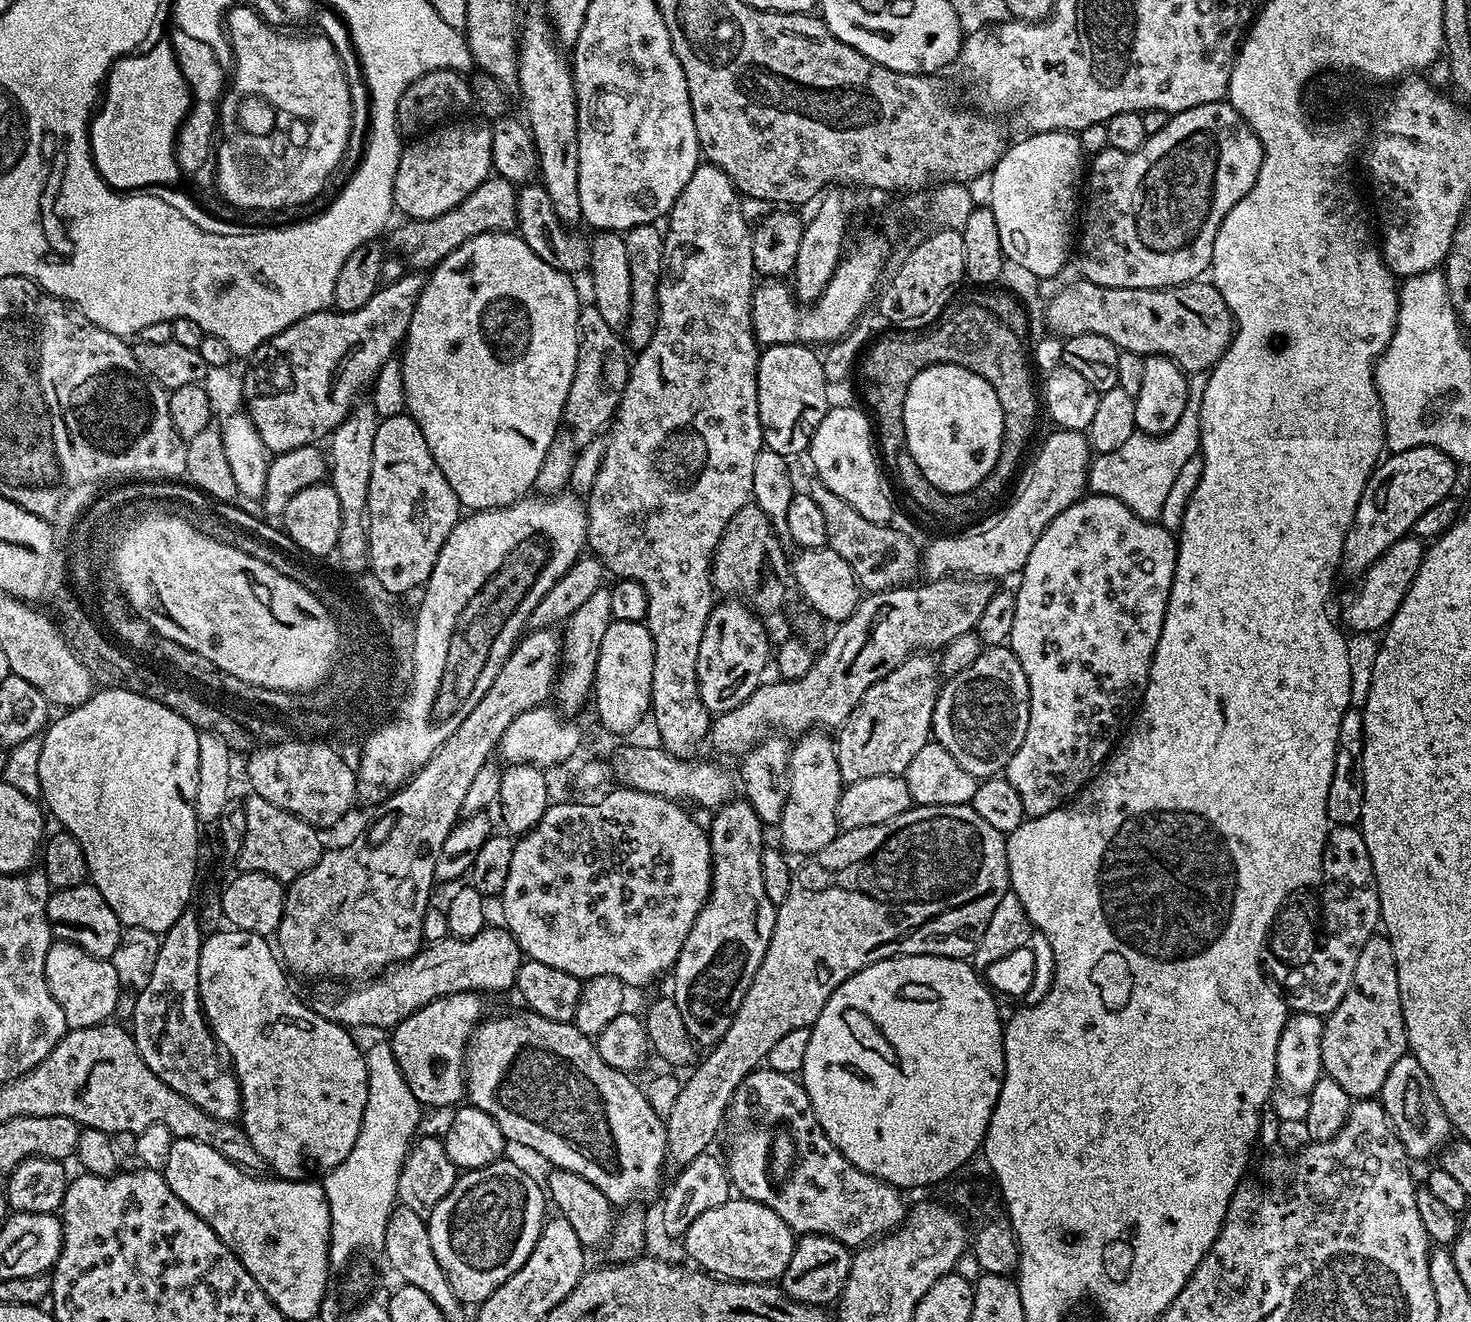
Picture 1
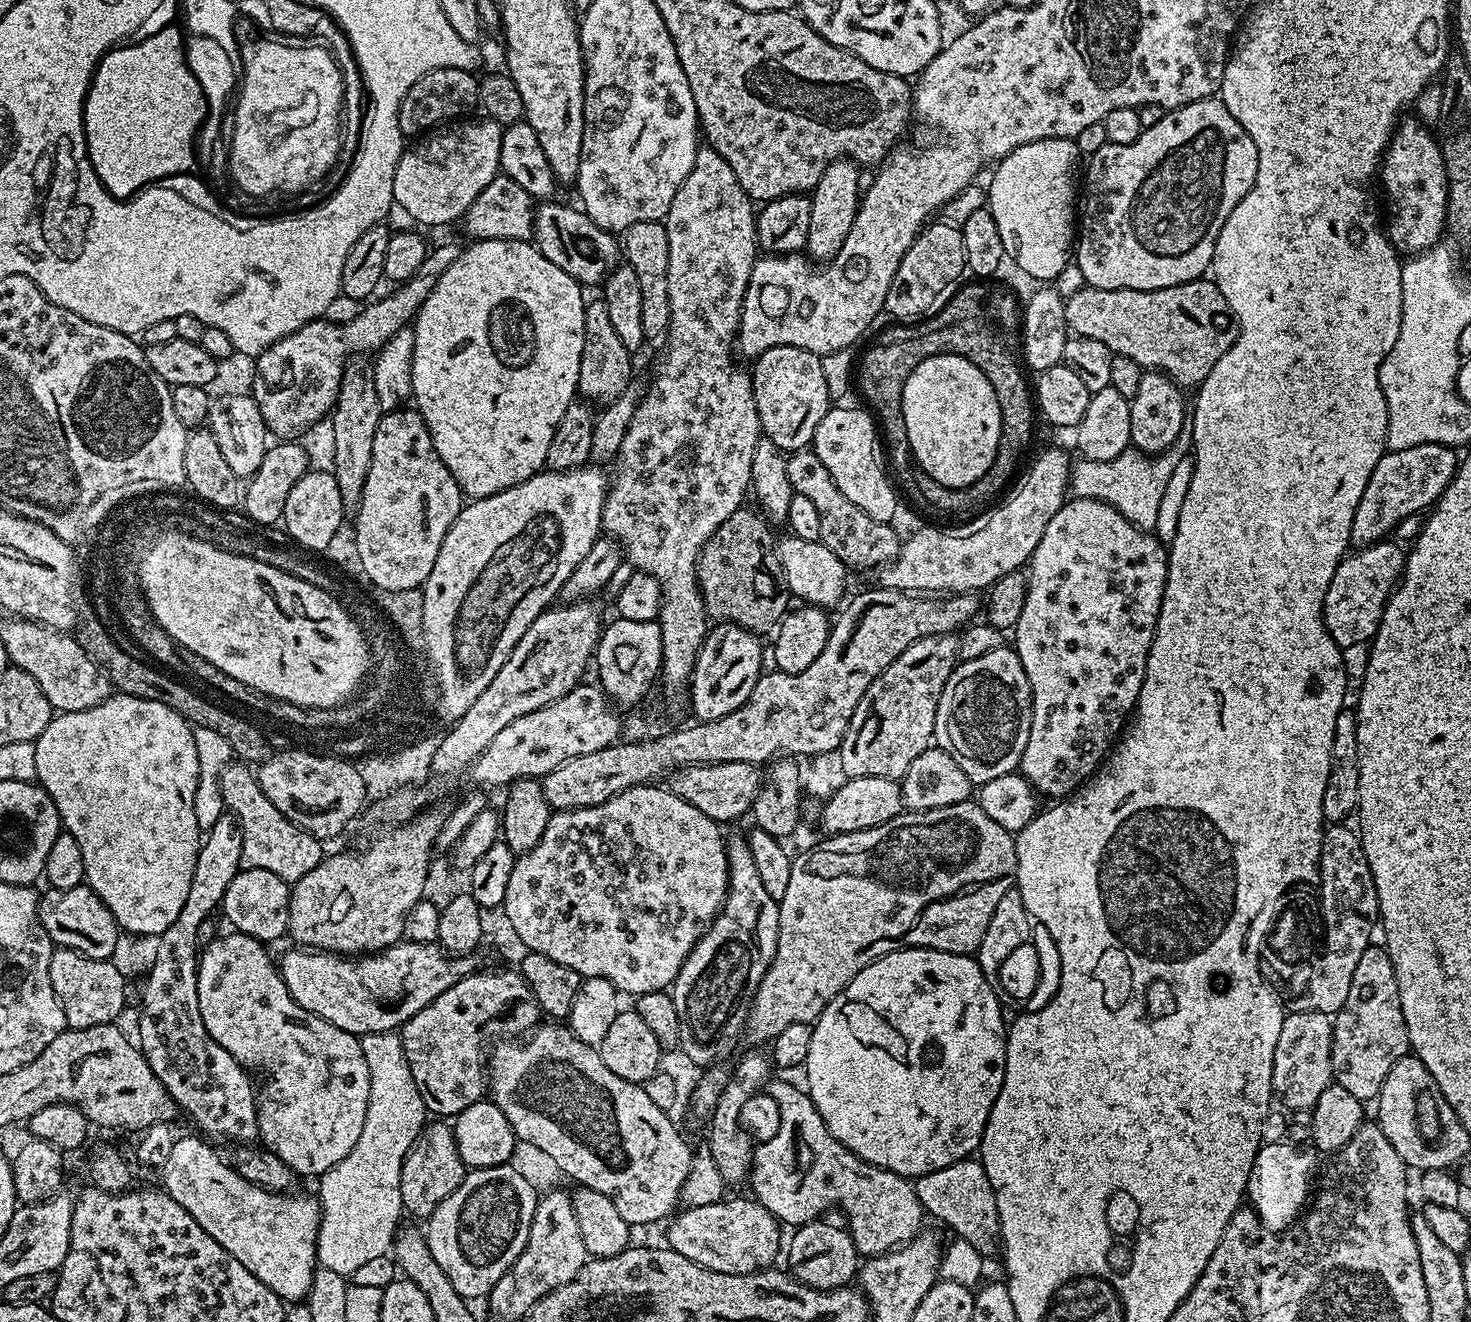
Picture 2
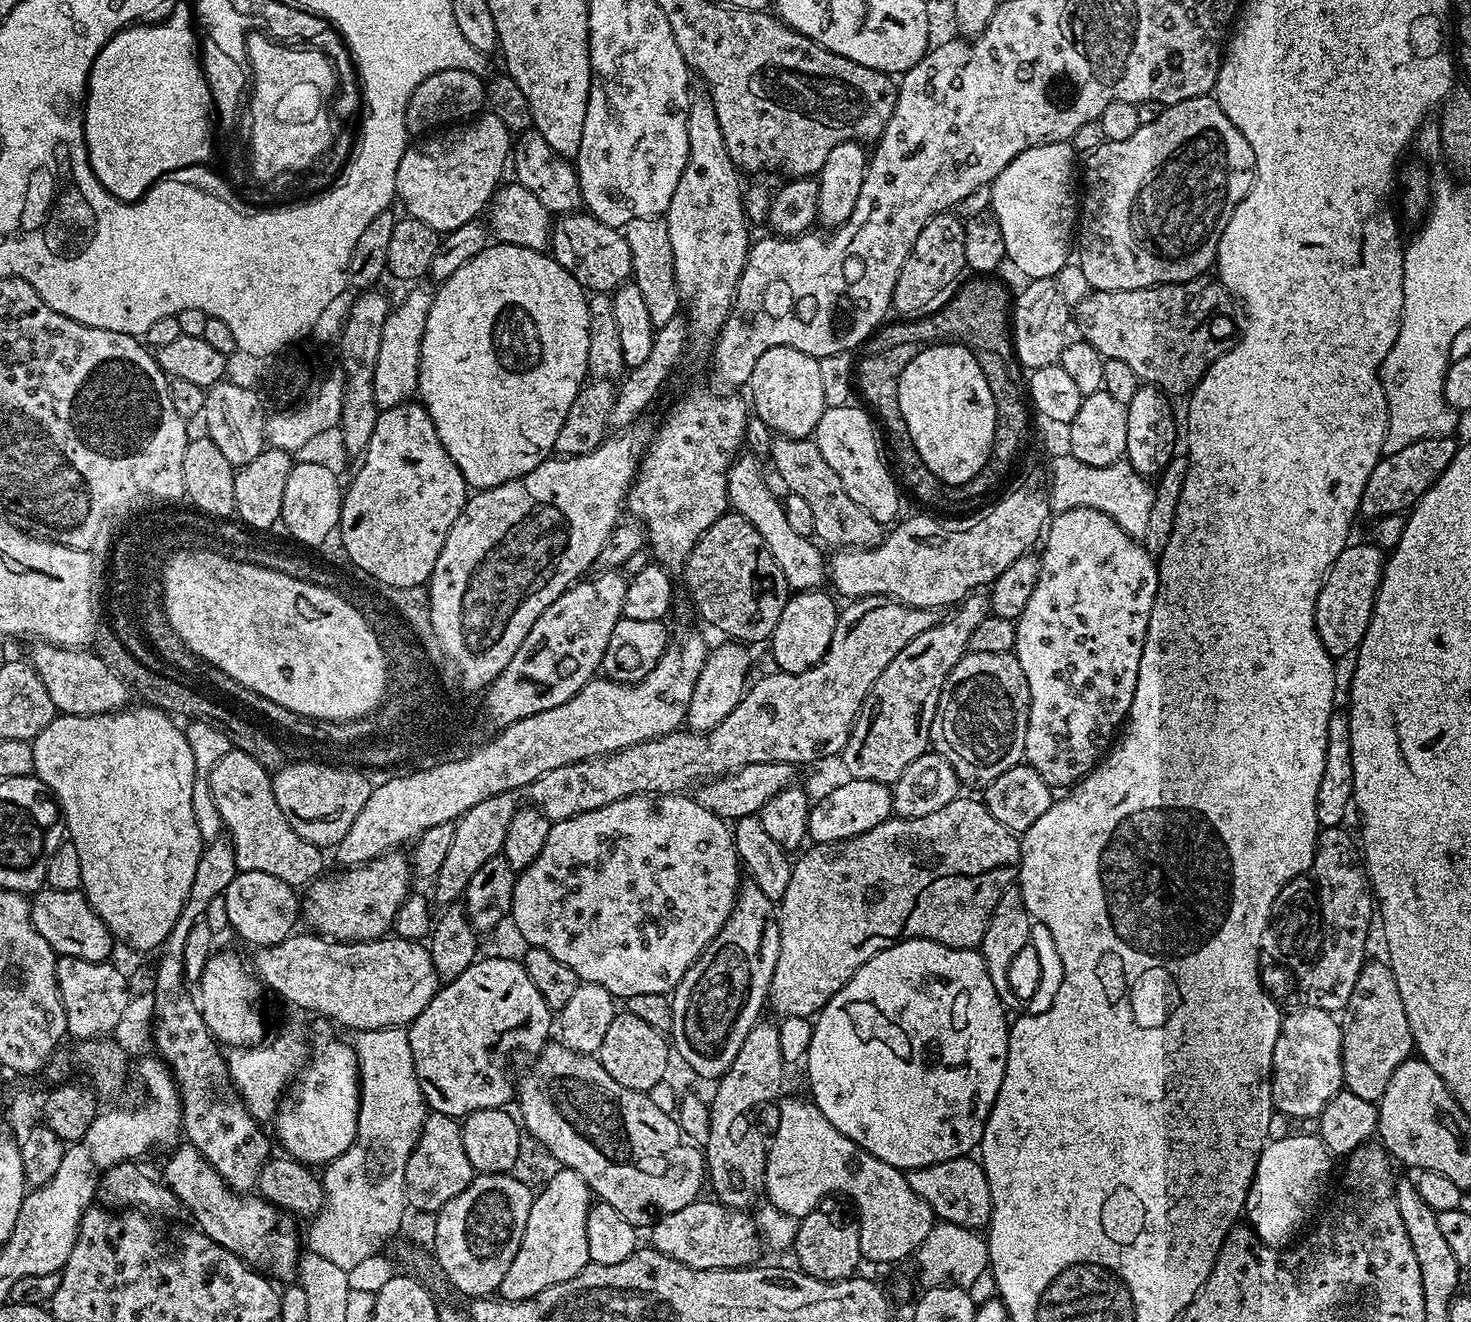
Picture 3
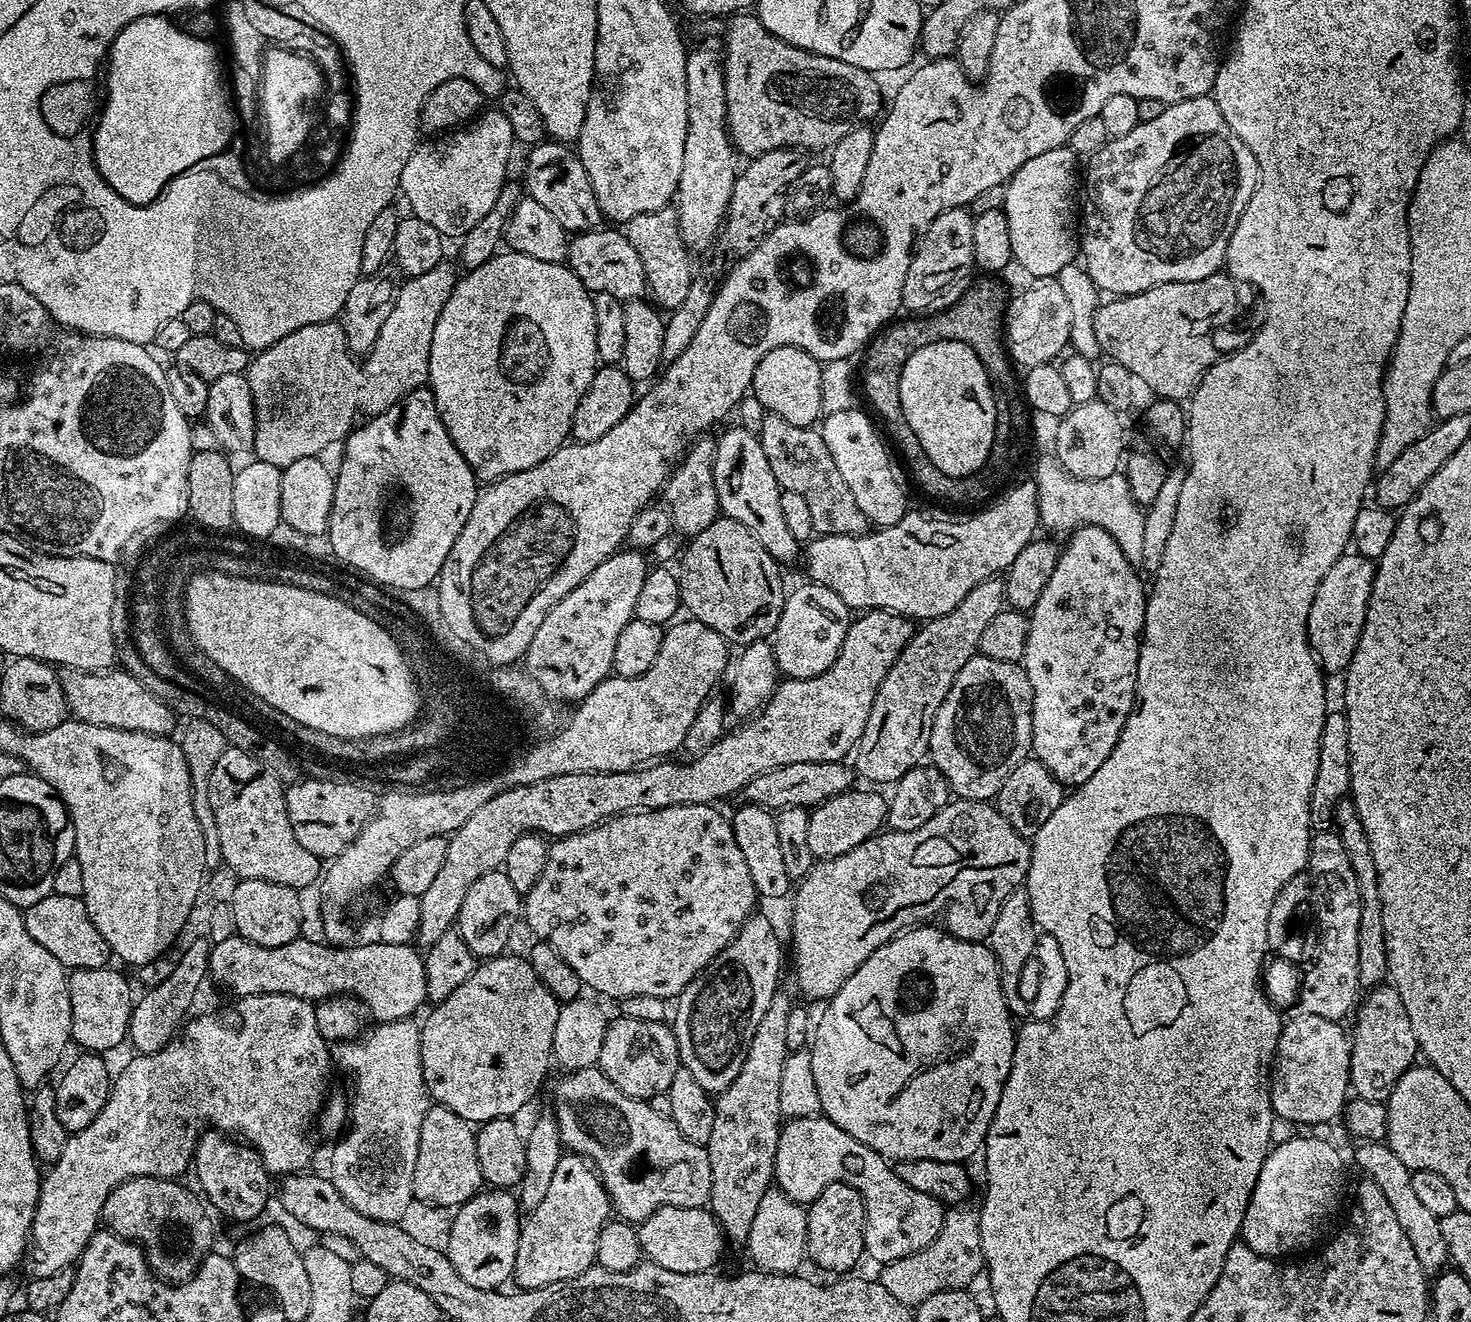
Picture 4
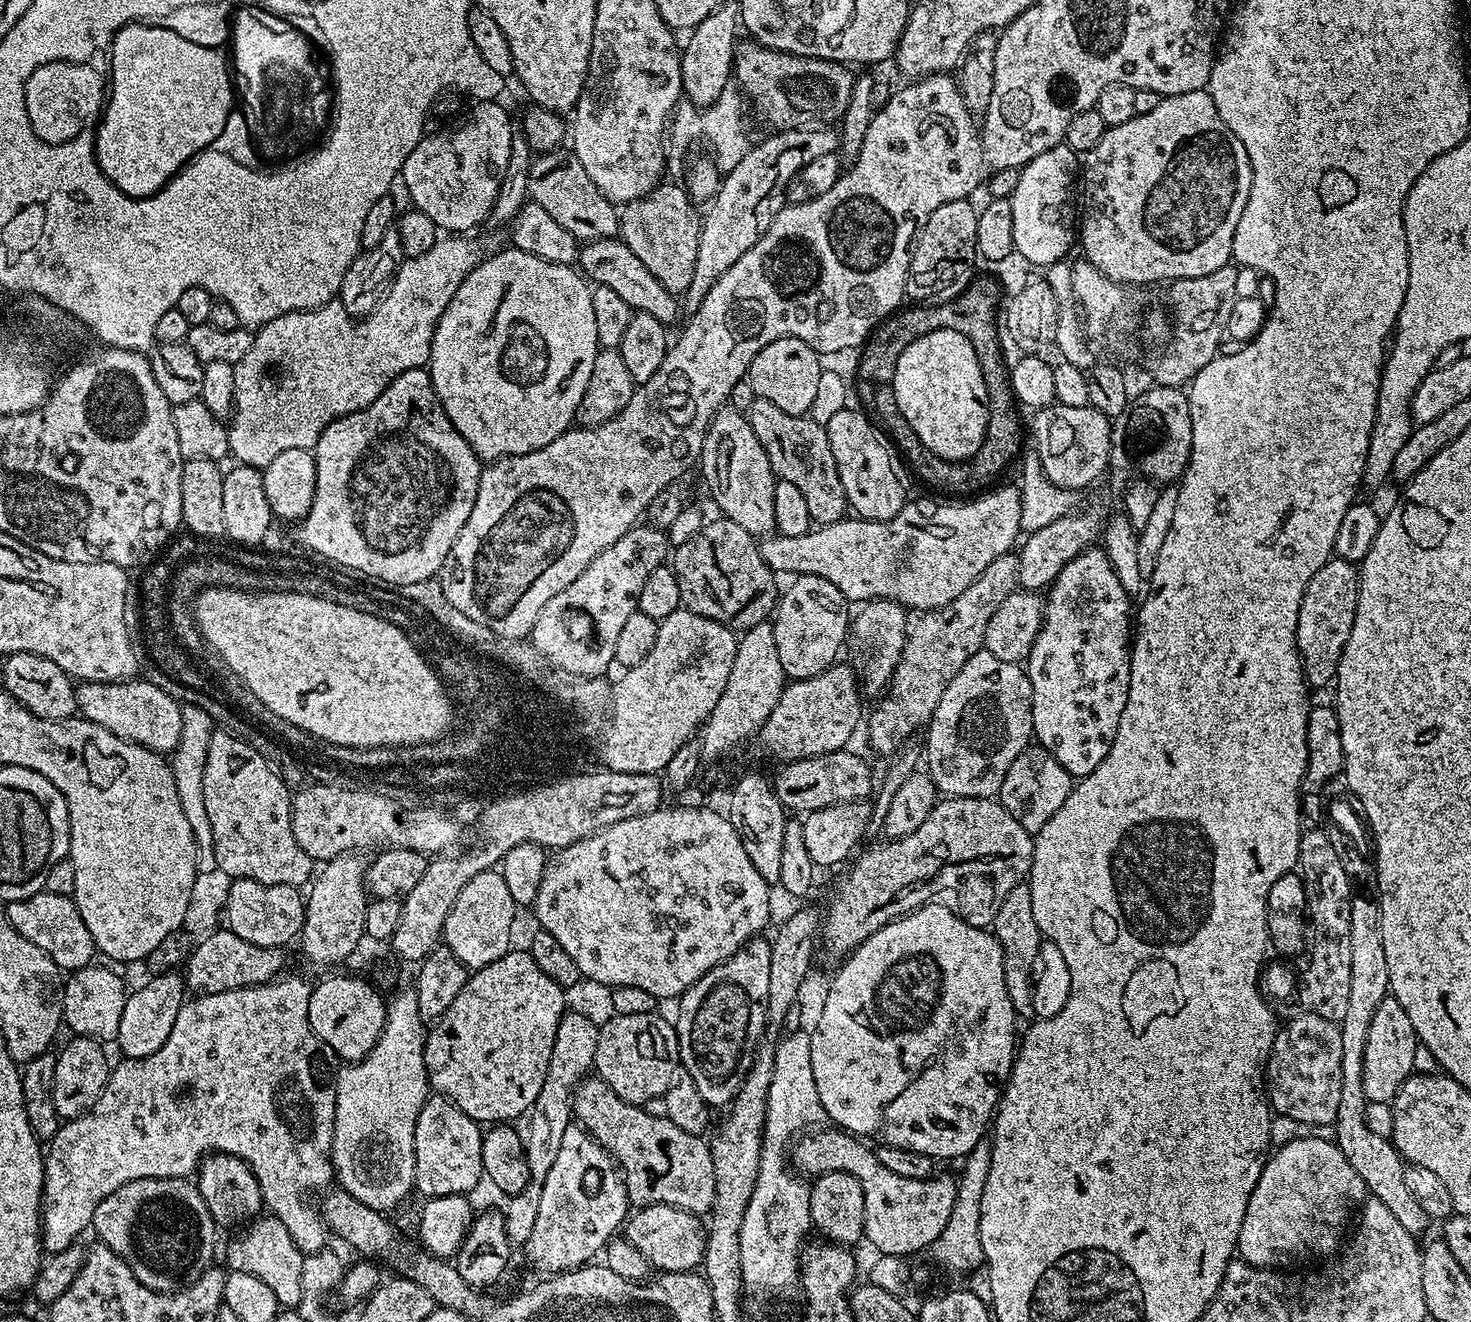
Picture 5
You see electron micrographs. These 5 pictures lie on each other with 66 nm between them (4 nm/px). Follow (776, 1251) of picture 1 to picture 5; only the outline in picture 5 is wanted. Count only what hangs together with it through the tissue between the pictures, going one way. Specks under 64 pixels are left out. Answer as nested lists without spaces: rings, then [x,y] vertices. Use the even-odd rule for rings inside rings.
[[[645,1204],[637,1207],[626,1220],[626,1238],[638,1246],[638,1254],[660,1272],[691,1272],[704,1262],[706,1228],[695,1212],[675,1208],[672,1204]]]

